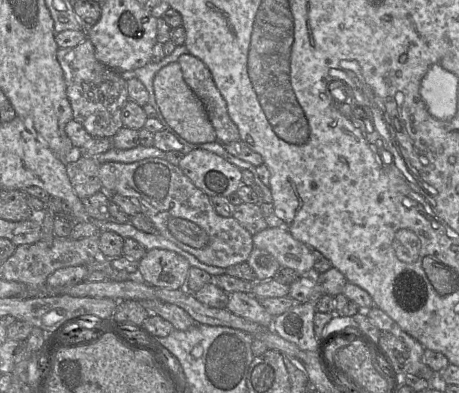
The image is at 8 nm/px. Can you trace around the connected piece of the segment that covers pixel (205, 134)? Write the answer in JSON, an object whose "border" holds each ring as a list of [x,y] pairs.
{"border":[[[173,62],[161,68],[153,80],[156,103],[166,123],[190,143],[202,144],[217,141],[216,133],[200,99],[183,78],[179,63]]]}

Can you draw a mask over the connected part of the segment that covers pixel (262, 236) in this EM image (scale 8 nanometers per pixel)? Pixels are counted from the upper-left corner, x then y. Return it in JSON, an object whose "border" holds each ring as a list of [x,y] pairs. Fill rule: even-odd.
{"border":[[[267,227],[253,235],[253,246],[269,252],[281,267],[291,268],[301,275],[313,274],[314,257],[310,247],[296,240],[286,227]]]}

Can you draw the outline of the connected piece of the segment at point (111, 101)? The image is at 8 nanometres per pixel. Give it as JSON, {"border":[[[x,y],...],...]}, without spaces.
{"border":[[[89,39],[74,48],[59,48],[57,60],[63,70],[66,93],[73,119],[93,137],[112,138],[123,127],[121,112],[129,100],[127,81],[121,73],[102,64],[95,56],[95,48]]]}

